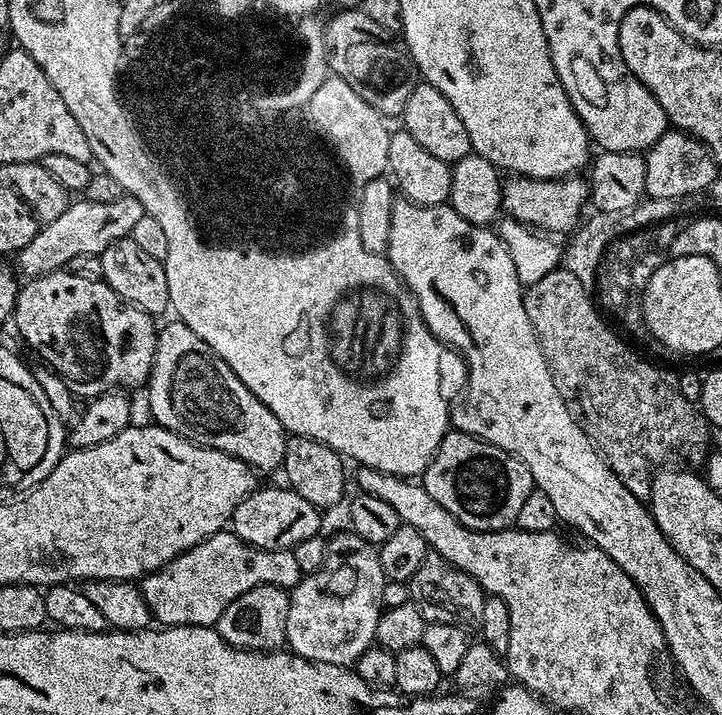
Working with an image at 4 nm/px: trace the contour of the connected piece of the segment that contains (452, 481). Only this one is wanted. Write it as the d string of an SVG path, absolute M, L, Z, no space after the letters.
M449 430L422 473L426 494L462 526L479 532L498 532L515 521L518 510L534 491L530 470L517 456L477 436Z

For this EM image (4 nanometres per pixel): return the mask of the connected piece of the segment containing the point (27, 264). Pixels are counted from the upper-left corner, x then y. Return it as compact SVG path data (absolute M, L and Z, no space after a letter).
M124 194L119 200L110 202L94 202L85 198L78 199L77 204L69 203L30 242L15 253L15 267L20 267L19 275L24 278L44 276L47 272L61 271L70 258L79 256L99 256L117 242L123 241L134 228L134 222L146 215L144 207L135 197Z

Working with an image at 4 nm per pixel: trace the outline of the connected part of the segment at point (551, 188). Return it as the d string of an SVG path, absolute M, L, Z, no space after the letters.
M569 174L561 176L559 180L539 180L529 176L509 175L500 190L503 211L511 219L544 234L571 233L581 219L580 211L584 206L586 208L589 199L589 185L578 177L579 175Z

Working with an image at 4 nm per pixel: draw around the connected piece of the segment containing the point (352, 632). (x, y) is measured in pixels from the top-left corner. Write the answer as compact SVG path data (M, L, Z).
M345 530L340 532L336 537L329 539L326 544L326 555L324 562L319 568L319 571L309 572L301 575L300 581L291 588L290 595L288 598L288 613L286 614L286 644L291 652L295 656L301 656L307 660L313 660L316 664L333 664L339 668L345 666L355 665L356 660L359 656L367 651L368 648L373 647L375 636L375 626L378 624L379 616L382 611L382 605L380 601L380 595L382 594L382 588L385 583L384 571L380 566L380 557L377 549L373 545L368 544L362 539L362 537L356 535L351 530Z

